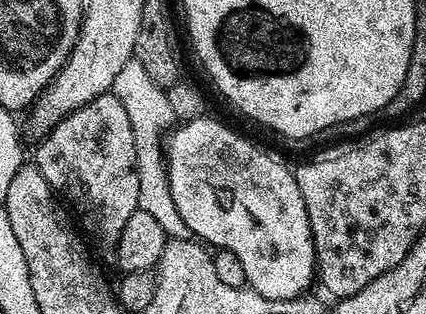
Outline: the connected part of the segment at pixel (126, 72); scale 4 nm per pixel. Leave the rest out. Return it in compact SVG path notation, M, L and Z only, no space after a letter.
M134 57L124 64L119 74L116 74L111 92L124 103L124 110L128 113L128 122L132 125L133 142L136 143L137 177L140 178L139 197L137 198L139 211L151 214L152 218L163 226L169 239L176 241L193 239L191 228L176 210L176 204L172 201L170 184L167 181L164 133L175 125L176 119L165 89L149 77L148 70L145 70L138 58Z

